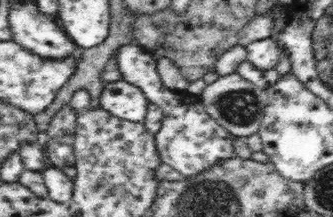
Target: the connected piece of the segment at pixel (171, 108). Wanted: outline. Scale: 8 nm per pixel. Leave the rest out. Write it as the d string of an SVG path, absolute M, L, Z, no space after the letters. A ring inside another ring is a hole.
M137 43L119 48L115 55L118 69L122 74L121 79L141 88L150 103L158 105L163 110L162 127L154 135L157 154L161 156L163 163L167 163L181 175L191 177L203 173L205 169L217 165L219 161L236 156L233 143L237 137L220 127L206 112L198 98L191 97L184 91L167 89L157 74L157 61L149 51Z

